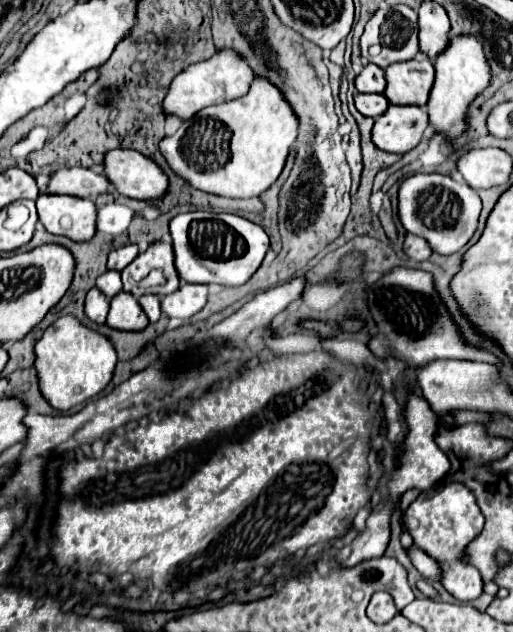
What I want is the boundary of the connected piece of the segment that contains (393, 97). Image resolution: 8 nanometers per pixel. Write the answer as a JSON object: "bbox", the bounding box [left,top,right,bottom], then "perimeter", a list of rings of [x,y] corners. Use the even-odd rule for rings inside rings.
{"bbox":[384,61,434,107],"perimeter":[[[400,61],[400,63],[392,63],[386,69],[386,91],[384,95],[388,97],[388,101],[392,105],[418,105],[424,107],[428,103],[428,93],[432,89],[434,83],[434,65],[430,61]]]}

